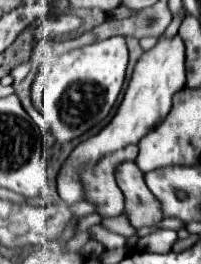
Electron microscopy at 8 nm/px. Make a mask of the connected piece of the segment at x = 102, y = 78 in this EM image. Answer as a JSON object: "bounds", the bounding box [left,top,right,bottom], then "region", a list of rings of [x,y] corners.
{"bounds":[31,37,129,143],"region":[[[111,37],[63,53],[51,69],[45,65],[39,67],[37,77],[31,85],[31,99],[37,111],[49,121],[51,133],[59,143],[67,143],[83,135],[109,115],[113,103],[117,101],[117,95],[121,93],[127,61],[129,55],[125,39]]]}

